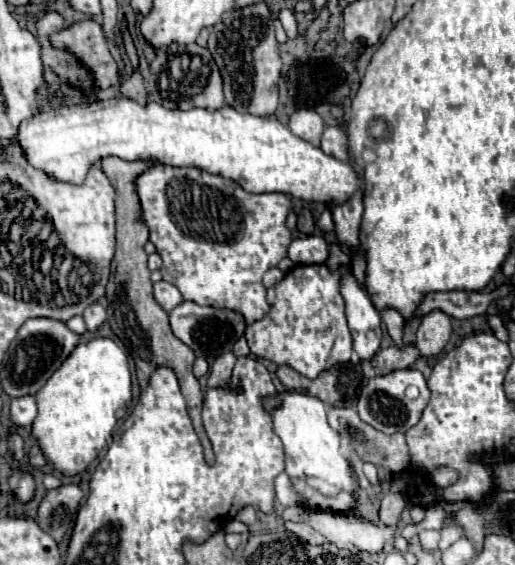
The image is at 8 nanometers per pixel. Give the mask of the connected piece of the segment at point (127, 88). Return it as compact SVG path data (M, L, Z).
M132 73L132 77L122 81L120 93L122 93L122 97L128 97L128 99L144 105L146 103L146 89L144 89L142 75L140 73Z

